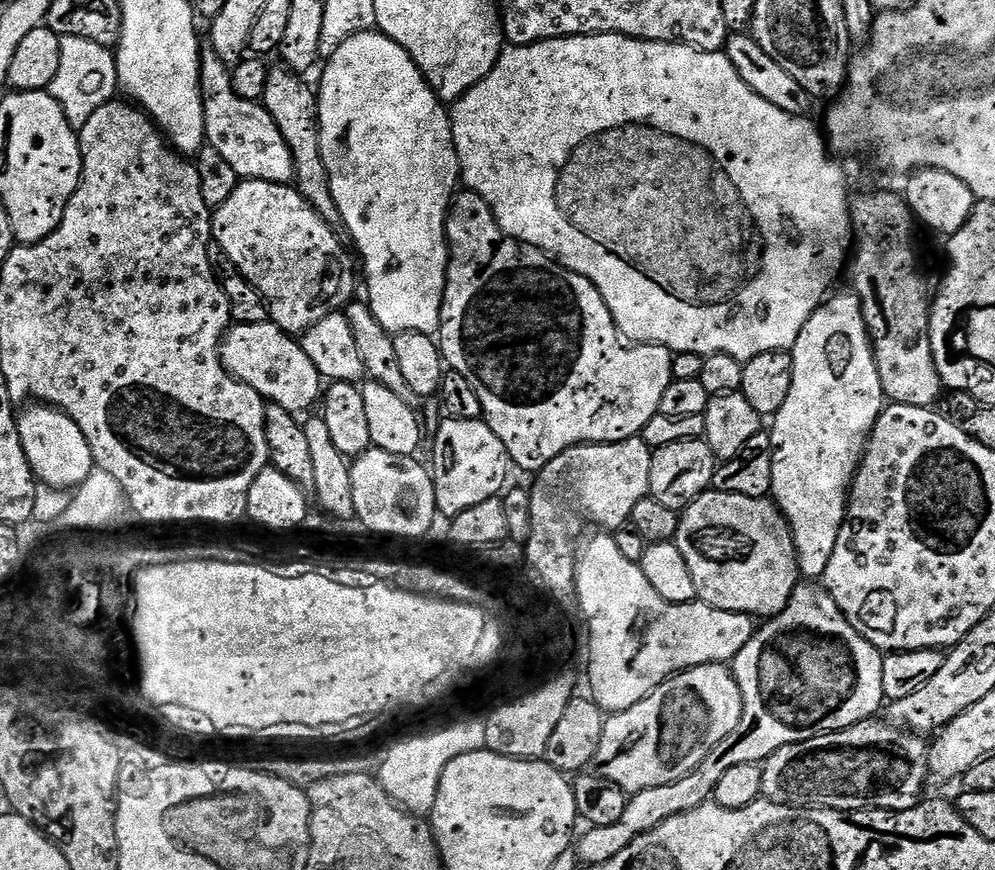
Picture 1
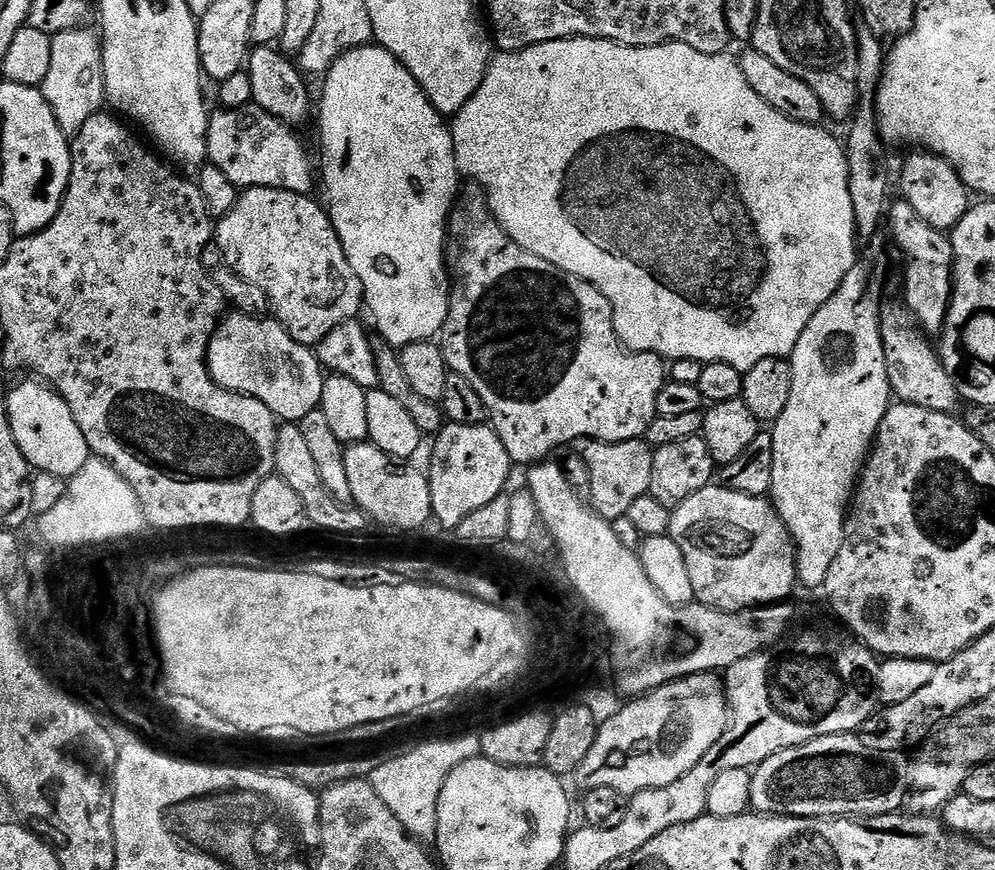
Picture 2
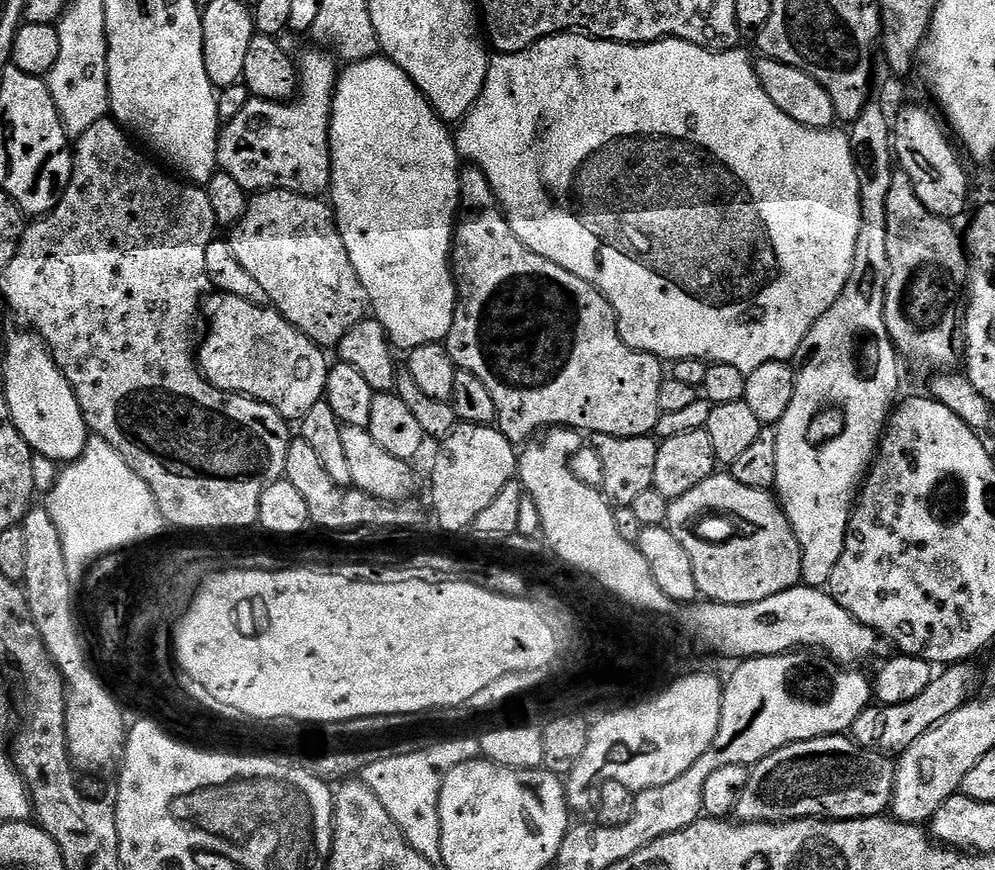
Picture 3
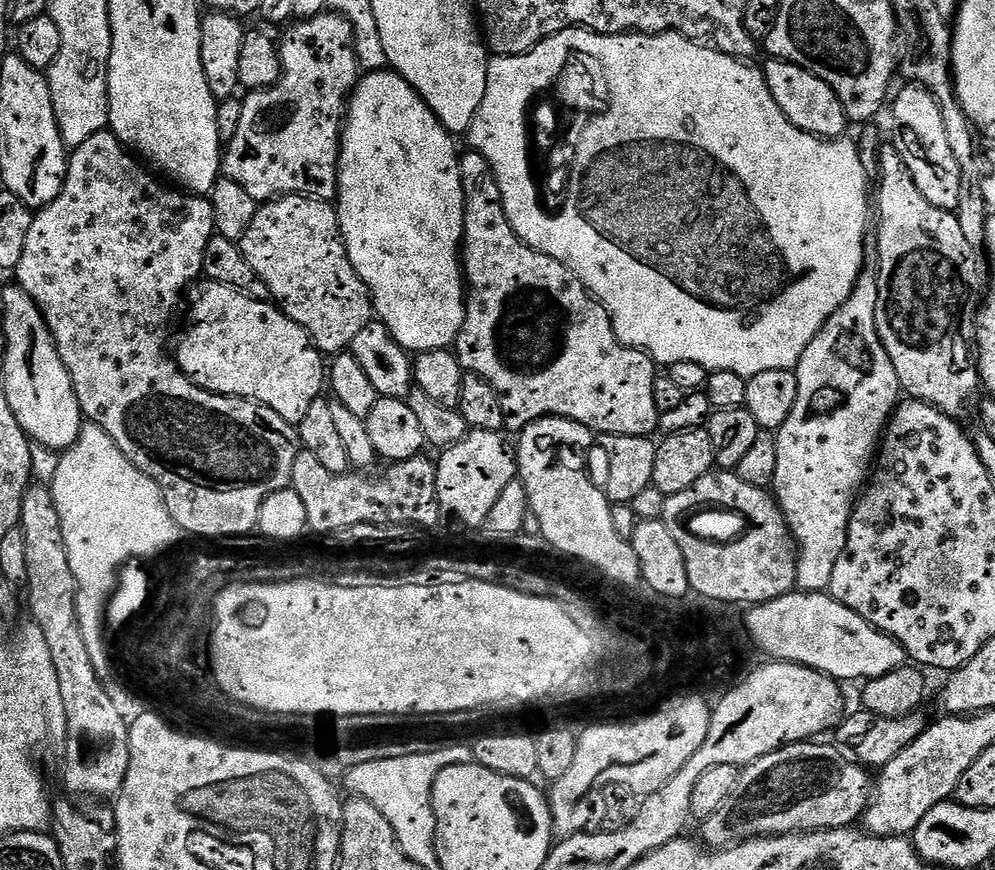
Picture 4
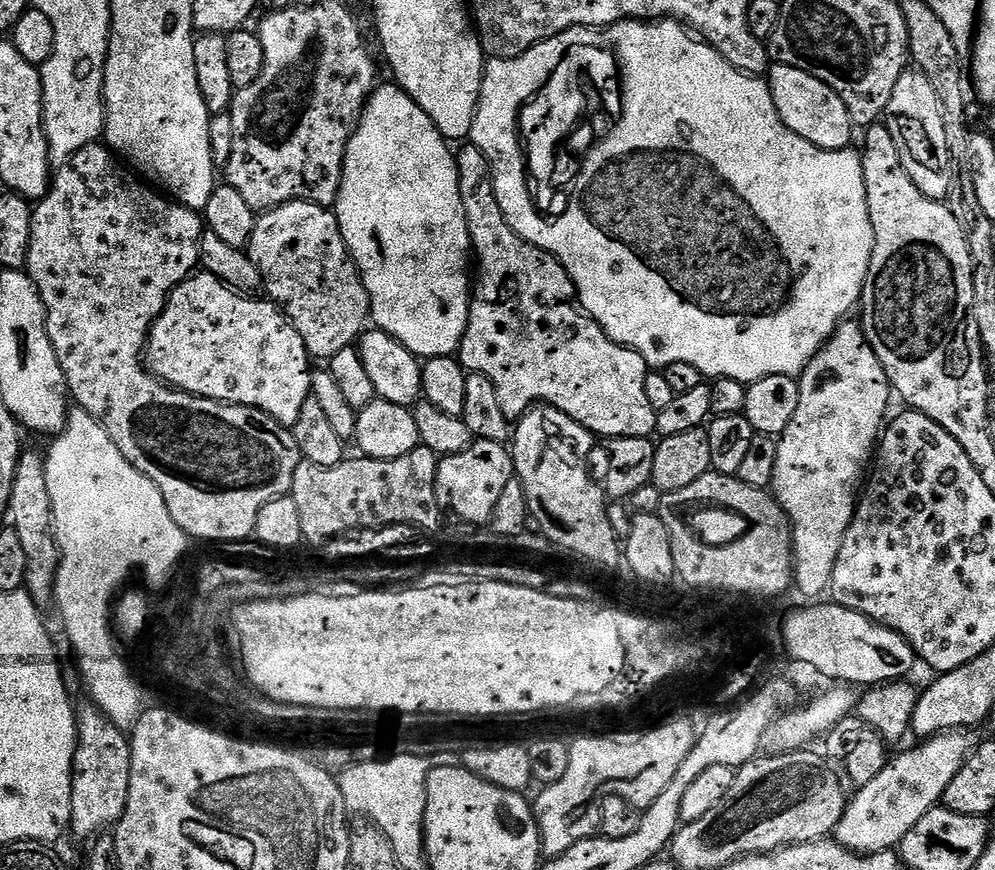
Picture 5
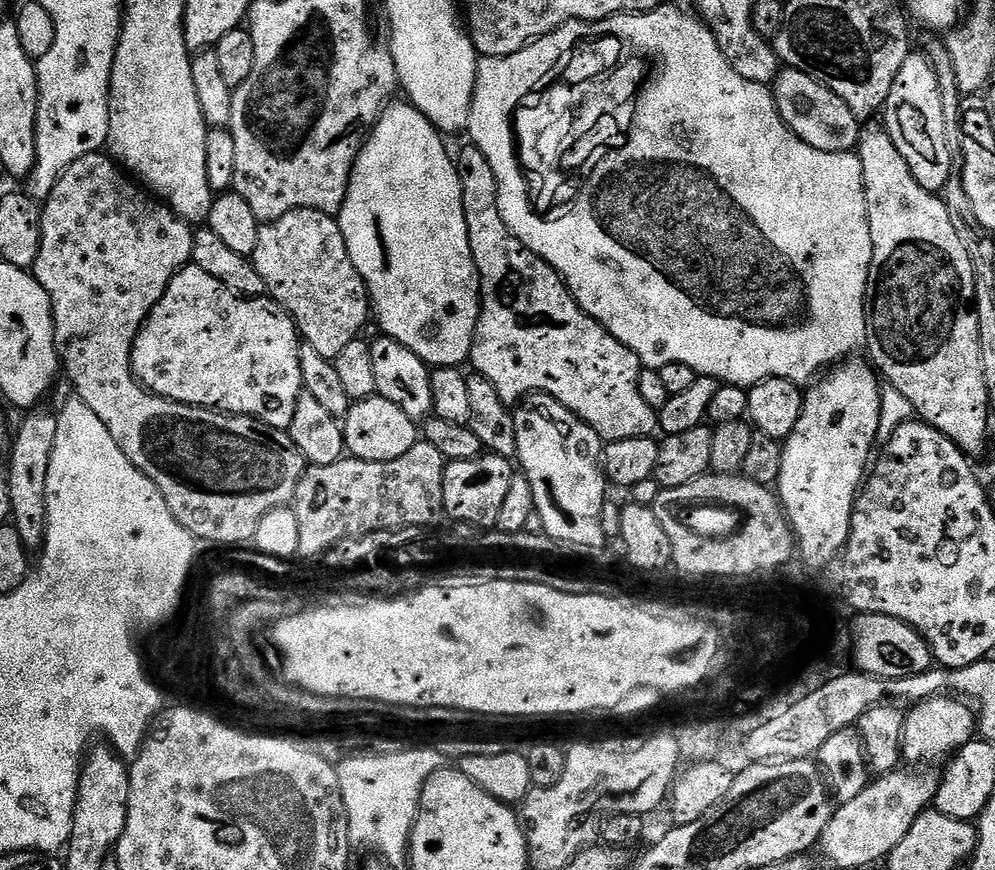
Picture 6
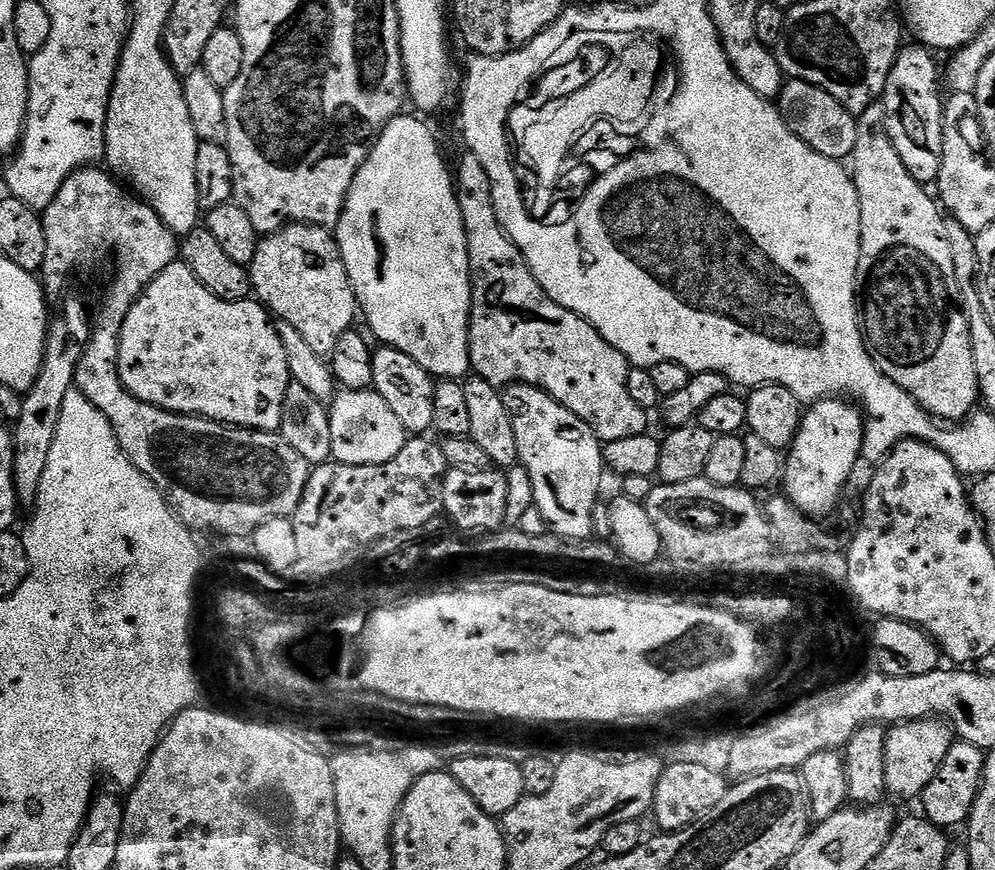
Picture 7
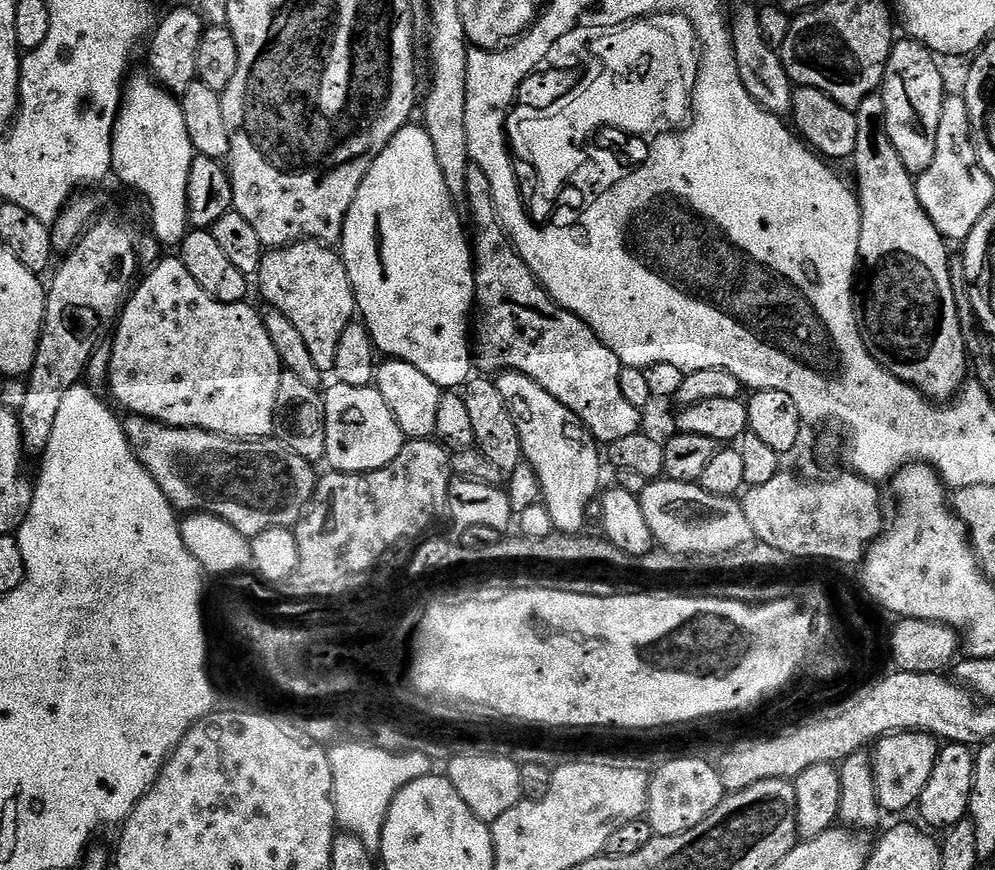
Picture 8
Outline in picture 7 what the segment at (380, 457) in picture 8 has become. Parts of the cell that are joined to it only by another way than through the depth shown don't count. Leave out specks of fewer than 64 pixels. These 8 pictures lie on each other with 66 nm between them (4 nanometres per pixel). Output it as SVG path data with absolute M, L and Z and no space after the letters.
M374 390L366 392L341 391L330 404L330 442L332 460L337 464L370 466L390 462L402 450L406 433L398 414Z

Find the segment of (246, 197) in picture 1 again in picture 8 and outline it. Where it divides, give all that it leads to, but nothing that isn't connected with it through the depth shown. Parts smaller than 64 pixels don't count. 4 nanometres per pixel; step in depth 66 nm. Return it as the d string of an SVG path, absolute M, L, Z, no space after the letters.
M300 240L284 248L265 251L258 273L259 280L260 292L268 299L267 303L282 310L282 314L286 314L286 318L290 318L290 322L294 322L294 327L302 333L302 339L309 347L310 354L314 354L314 366L318 366L322 374L331 373L334 369L334 358L338 358L338 338L342 338L342 330L346 330L346 326L353 323L358 312L356 295L339 251L318 240Z

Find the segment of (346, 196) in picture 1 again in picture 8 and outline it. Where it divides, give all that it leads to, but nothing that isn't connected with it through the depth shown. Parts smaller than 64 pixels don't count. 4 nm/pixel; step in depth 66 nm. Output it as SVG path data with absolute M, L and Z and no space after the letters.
M409 126L398 130L398 134L394 134L394 138L390 138L386 150L382 150L382 154L378 154L378 158L374 162L374 166L370 166L366 178L362 178L362 186L358 186L358 194L354 194L354 202L346 214L344 234L338 241L338 251L356 295L359 315L362 317L362 323L367 326L368 333L372 336L372 343L375 344L377 353L393 360L405 360L410 362L410 366L418 366L418 370L422 370L422 374L426 374L426 378L430 378L430 382L437 384L441 390L463 389L473 375L472 364L474 368L474 348L470 343L470 332L468 336L468 315L471 312L473 315L476 303L474 248L469 237L468 240L464 237L464 224L460 221L460 216L456 211L458 211L458 205L446 186L446 178L442 178L442 169L438 166L438 157L434 154L434 142L430 142L430 134L423 126L416 126L416 128Z

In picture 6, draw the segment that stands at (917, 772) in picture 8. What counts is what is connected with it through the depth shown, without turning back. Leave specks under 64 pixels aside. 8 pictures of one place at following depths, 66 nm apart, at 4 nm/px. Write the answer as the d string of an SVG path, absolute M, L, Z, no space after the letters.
M955 695L931 696L929 700L913 703L909 708L912 709L907 709L904 727L898 733L900 752L908 763L905 765L932 766L935 760L943 761L951 757L963 744L968 744L977 735L977 713L963 699Z

